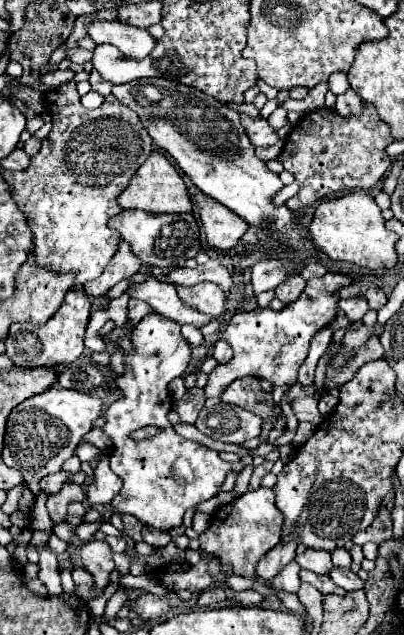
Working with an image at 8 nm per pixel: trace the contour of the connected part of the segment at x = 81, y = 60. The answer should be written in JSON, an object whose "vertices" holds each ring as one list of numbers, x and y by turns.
{"vertices":[[77,48,77,50,69,50,67,52,67,58,71,62,75,62,75,64,85,64,85,62,91,60,91,56,93,56,93,52,85,50,85,48]]}

